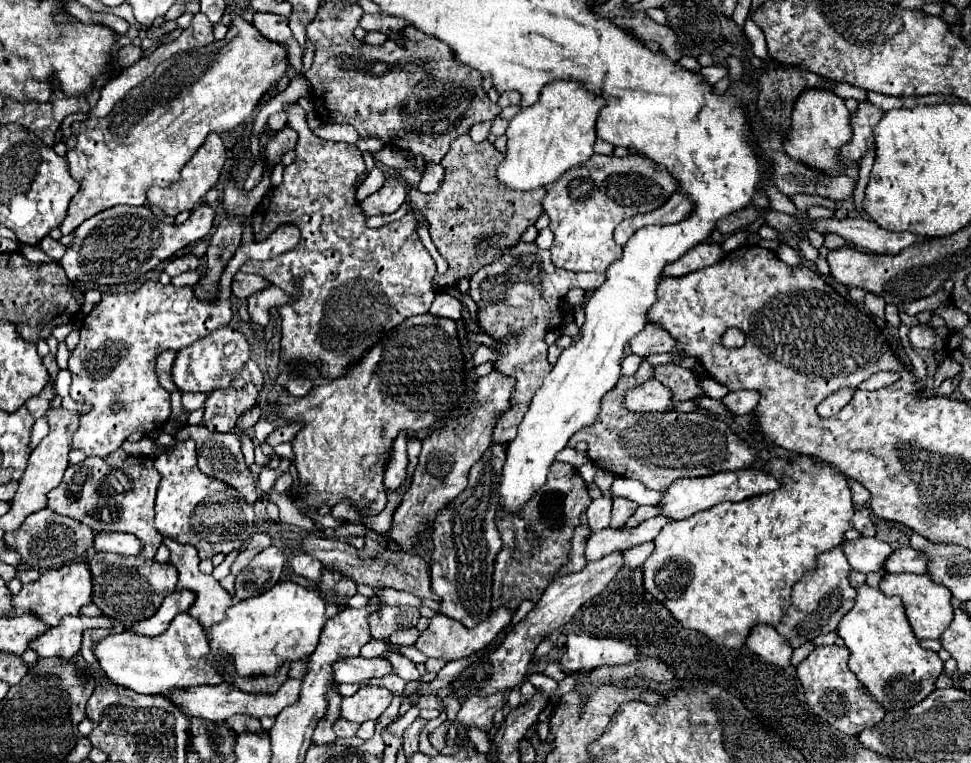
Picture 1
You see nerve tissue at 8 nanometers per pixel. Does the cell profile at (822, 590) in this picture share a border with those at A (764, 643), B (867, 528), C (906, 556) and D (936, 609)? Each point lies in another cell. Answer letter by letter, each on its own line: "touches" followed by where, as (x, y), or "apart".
A: touches (784, 637)
B: apart
C: apart
D: apart

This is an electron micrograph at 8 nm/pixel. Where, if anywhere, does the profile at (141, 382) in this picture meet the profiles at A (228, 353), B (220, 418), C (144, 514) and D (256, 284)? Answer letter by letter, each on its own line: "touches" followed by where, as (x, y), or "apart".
A: touches (204, 336)
B: apart
C: touches (105, 455)
D: touches (231, 281)

